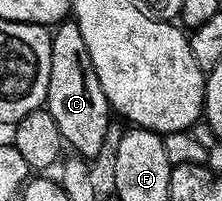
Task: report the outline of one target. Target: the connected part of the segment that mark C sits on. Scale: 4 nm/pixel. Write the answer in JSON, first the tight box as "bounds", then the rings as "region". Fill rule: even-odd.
{"bounds":[46,19,110,159],"region":[[[65,19],[55,26],[51,30],[52,34],[52,54],[50,55],[50,87],[48,88],[48,99],[46,102],[46,108],[50,115],[54,115],[54,123],[58,123],[58,131],[63,135],[65,142],[69,146],[73,145],[75,152],[80,157],[85,159],[93,159],[104,149],[104,140],[108,137],[108,117],[110,118],[110,106],[106,95],[102,91],[102,83],[98,83],[98,75],[94,71],[94,63],[90,63],[90,51],[86,51],[86,43],[82,39],[82,31],[78,31],[75,20]]]}

